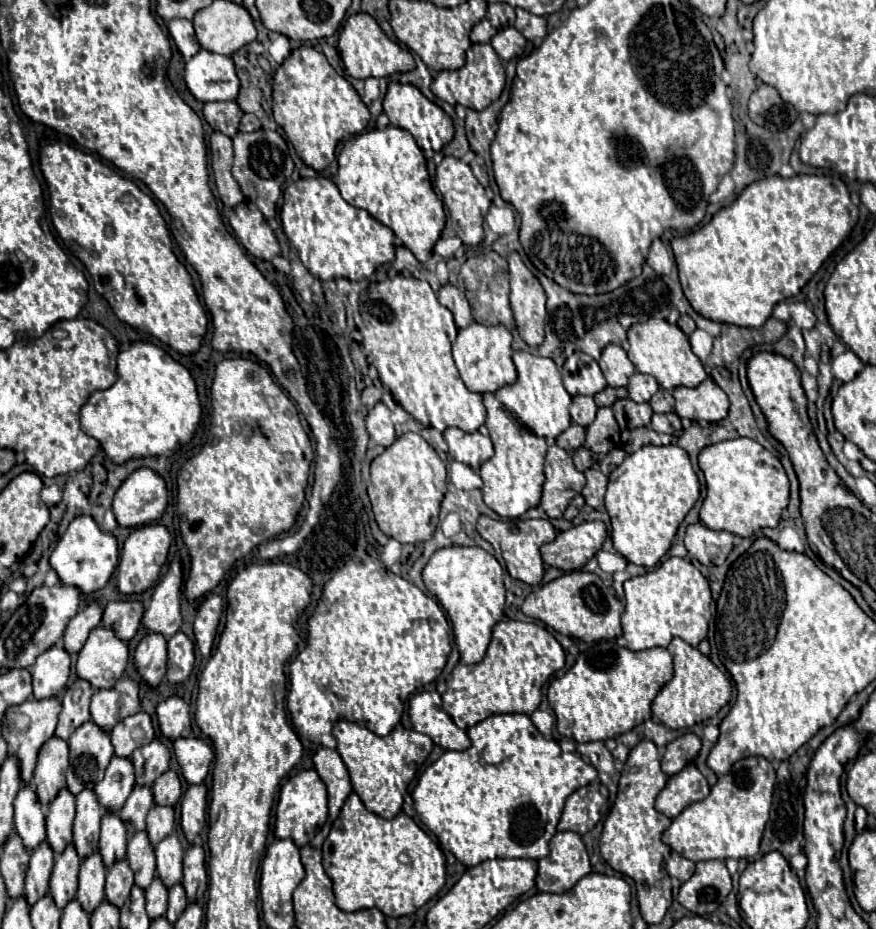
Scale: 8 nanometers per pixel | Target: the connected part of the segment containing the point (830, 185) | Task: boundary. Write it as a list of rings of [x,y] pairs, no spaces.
[[[797,174],[797,176],[791,176],[791,178],[781,178],[781,176],[769,176],[765,180],[755,180],[753,184],[745,186],[743,192],[725,208],[721,208],[709,224],[705,224],[703,228],[699,228],[697,232],[691,232],[691,234],[685,234],[685,236],[677,236],[671,240],[671,248],[673,248],[673,254],[675,254],[675,262],[677,262],[677,268],[679,268],[679,280],[681,280],[681,286],[683,286],[683,292],[689,300],[689,304],[705,318],[709,320],[717,320],[717,322],[727,322],[727,324],[735,324],[735,326],[743,326],[743,328],[761,328],[767,318],[771,316],[773,312],[773,306],[781,300],[787,300],[787,298],[793,298],[801,292],[801,288],[809,282],[809,278],[821,268],[821,264],[831,256],[831,252],[845,240],[845,236],[851,232],[851,228],[855,226],[857,222],[857,216],[859,216],[859,208],[851,202],[849,198],[849,192],[845,188],[845,184],[837,178],[837,176],[831,176],[831,174]]]

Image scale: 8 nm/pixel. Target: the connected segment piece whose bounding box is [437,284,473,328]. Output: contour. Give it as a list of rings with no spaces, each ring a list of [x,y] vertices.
[[[445,284],[445,286],[439,288],[437,298],[439,298],[439,302],[441,302],[445,308],[451,310],[451,314],[453,314],[453,318],[455,318],[455,324],[457,324],[459,328],[465,328],[465,326],[469,326],[469,324],[473,322],[469,302],[467,302],[465,294],[463,294],[459,288],[455,288],[453,284]]]

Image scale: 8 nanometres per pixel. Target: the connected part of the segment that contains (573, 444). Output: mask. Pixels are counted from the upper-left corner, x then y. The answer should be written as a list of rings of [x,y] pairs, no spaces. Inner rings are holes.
[[[571,424],[565,432],[561,432],[561,434],[557,436],[557,444],[559,444],[561,448],[565,448],[569,454],[571,454],[575,448],[583,446],[583,442],[585,442],[585,428],[579,426],[579,424]]]

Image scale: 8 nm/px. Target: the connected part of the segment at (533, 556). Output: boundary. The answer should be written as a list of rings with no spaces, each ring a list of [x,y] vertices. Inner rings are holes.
[[[481,516],[477,520],[477,532],[485,540],[499,542],[501,556],[505,560],[505,566],[507,566],[507,572],[511,574],[511,578],[521,580],[521,582],[531,584],[531,586],[537,586],[541,582],[545,566],[543,566],[539,548],[541,548],[541,544],[551,542],[557,534],[549,520],[493,520],[489,516]]]

